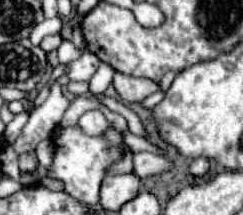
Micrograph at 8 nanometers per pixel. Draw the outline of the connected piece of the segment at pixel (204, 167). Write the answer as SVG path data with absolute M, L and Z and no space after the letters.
M197 157L193 163L191 163L191 167L189 167L189 171L191 171L191 175L195 175L195 177L203 177L207 171L209 171L209 159L205 157Z

